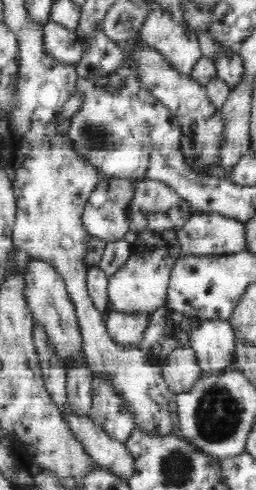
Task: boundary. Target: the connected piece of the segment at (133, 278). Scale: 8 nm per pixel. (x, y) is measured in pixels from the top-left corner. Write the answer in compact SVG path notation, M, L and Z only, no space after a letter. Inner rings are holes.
M146 230L137 232L137 235L138 243L131 246L125 265L121 265L117 273L113 273L108 279L108 303L113 312L153 313L156 309L165 306L171 271L181 252L177 233L175 230L170 230L155 234Z

